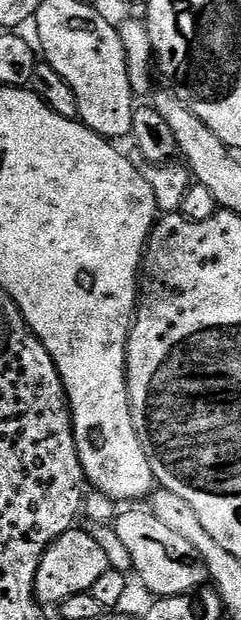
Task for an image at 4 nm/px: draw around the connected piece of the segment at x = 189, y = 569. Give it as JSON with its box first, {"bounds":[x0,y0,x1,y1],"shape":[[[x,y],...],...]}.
{"bounds":[115,507,210,598],"shape":[[[129,507],[126,513],[121,513],[115,520],[115,528],[119,535],[119,540],[127,546],[127,551],[131,554],[133,570],[136,576],[141,576],[141,581],[154,594],[154,598],[174,597],[184,593],[193,593],[196,589],[202,588],[210,580],[209,568],[205,561],[179,535],[176,531],[171,531],[160,519],[148,508]]]}

